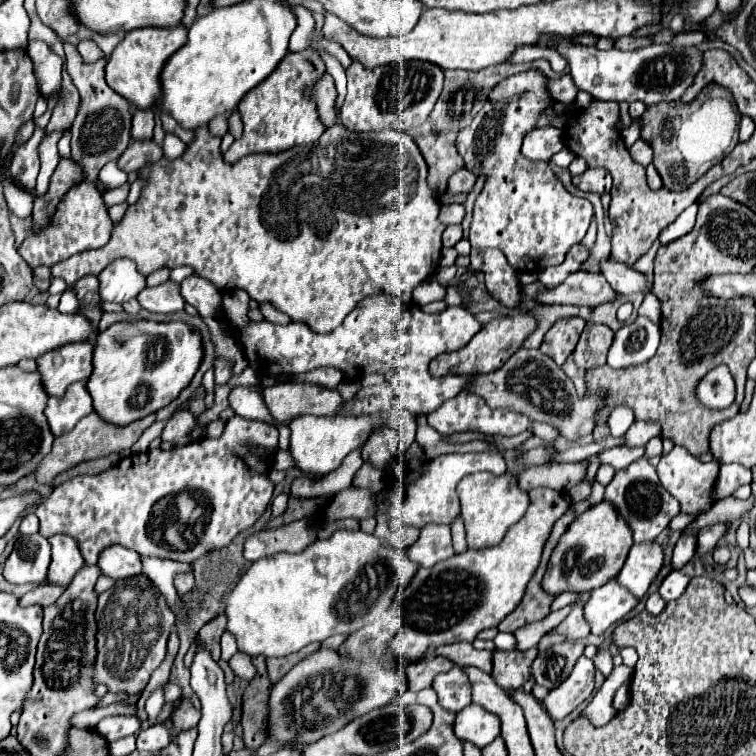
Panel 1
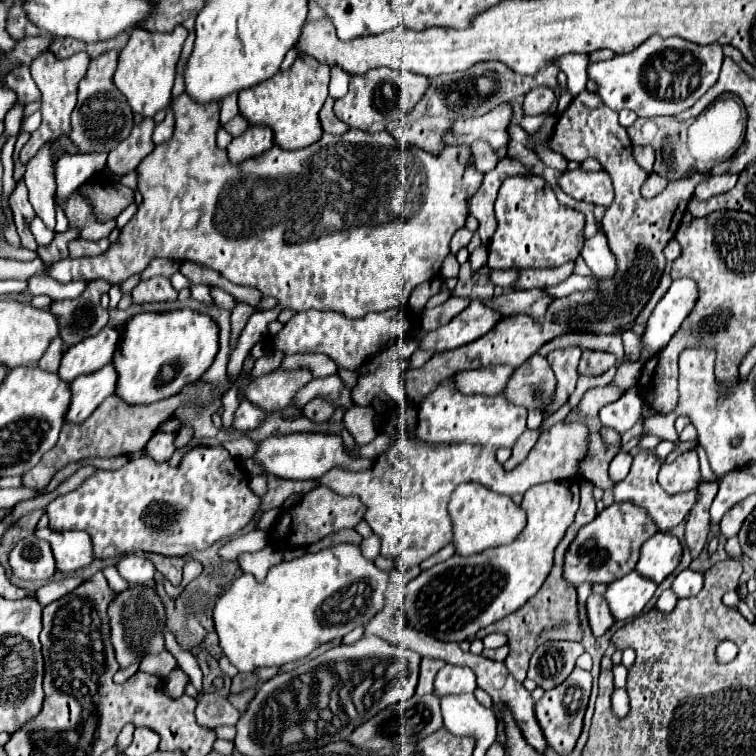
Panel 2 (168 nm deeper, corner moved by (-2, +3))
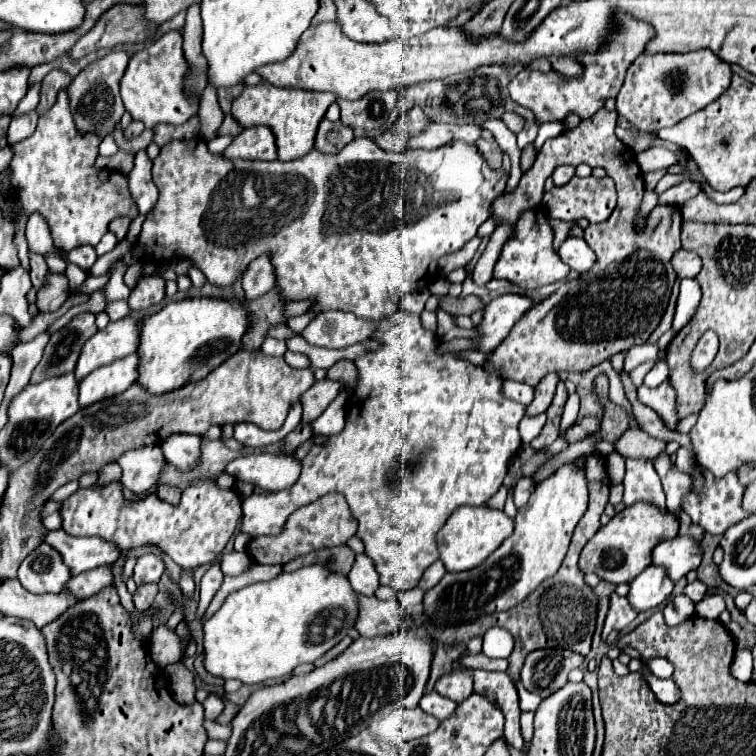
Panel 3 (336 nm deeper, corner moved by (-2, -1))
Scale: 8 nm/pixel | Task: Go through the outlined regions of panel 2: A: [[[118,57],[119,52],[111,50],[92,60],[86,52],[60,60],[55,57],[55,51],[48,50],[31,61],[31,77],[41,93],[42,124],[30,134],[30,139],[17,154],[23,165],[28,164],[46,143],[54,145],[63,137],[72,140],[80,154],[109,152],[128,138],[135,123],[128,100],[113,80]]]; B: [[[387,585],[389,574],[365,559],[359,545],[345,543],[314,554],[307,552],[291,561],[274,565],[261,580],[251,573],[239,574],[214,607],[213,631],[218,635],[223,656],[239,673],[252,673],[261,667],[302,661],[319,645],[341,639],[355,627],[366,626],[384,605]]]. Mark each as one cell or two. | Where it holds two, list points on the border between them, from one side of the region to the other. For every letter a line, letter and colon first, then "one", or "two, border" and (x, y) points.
A: two, border (91, 60), (77, 85), (76, 102), (70, 114), (70, 138)
B: one

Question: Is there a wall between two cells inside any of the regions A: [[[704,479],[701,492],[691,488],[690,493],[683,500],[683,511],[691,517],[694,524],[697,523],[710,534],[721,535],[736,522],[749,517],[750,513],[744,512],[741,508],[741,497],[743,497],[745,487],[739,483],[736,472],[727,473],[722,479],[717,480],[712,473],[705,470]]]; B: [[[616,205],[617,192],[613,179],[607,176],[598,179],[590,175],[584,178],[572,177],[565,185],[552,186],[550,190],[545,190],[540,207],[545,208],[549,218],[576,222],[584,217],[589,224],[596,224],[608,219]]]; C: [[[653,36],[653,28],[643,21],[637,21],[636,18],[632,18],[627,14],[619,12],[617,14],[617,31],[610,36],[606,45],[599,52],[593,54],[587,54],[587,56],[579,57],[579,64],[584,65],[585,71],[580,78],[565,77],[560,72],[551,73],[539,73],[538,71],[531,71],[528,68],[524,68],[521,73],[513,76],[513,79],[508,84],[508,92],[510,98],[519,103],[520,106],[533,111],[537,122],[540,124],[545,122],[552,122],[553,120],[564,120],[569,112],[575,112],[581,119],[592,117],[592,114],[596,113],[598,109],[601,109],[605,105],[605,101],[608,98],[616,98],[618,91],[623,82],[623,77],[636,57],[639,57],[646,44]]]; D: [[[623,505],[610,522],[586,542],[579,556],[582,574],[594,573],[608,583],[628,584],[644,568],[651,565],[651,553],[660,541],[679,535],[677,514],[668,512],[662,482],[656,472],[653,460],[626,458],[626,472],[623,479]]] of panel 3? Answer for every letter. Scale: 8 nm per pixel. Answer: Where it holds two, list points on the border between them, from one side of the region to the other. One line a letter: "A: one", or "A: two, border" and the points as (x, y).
A: one
B: one
C: one
D: two, border (625, 506), (641, 501), (653, 504), (664, 513), (669, 512)

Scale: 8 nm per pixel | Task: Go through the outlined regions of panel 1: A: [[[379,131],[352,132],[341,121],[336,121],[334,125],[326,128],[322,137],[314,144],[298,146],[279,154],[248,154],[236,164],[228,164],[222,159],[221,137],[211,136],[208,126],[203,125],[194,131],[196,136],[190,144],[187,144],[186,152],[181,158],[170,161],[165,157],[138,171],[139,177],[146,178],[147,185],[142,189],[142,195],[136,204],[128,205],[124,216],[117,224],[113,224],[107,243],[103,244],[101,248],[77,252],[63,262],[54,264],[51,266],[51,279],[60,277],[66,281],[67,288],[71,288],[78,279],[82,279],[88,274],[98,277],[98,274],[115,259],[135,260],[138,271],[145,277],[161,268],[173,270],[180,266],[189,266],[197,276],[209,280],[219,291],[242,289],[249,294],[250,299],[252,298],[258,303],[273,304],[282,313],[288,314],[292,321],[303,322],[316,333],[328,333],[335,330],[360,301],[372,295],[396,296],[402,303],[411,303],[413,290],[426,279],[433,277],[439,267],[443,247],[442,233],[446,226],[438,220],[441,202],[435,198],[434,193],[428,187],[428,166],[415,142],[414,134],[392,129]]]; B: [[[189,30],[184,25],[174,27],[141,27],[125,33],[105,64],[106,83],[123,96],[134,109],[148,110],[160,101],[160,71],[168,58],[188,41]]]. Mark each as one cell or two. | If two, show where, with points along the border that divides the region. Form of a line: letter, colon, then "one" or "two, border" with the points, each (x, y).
A: one
B: one

